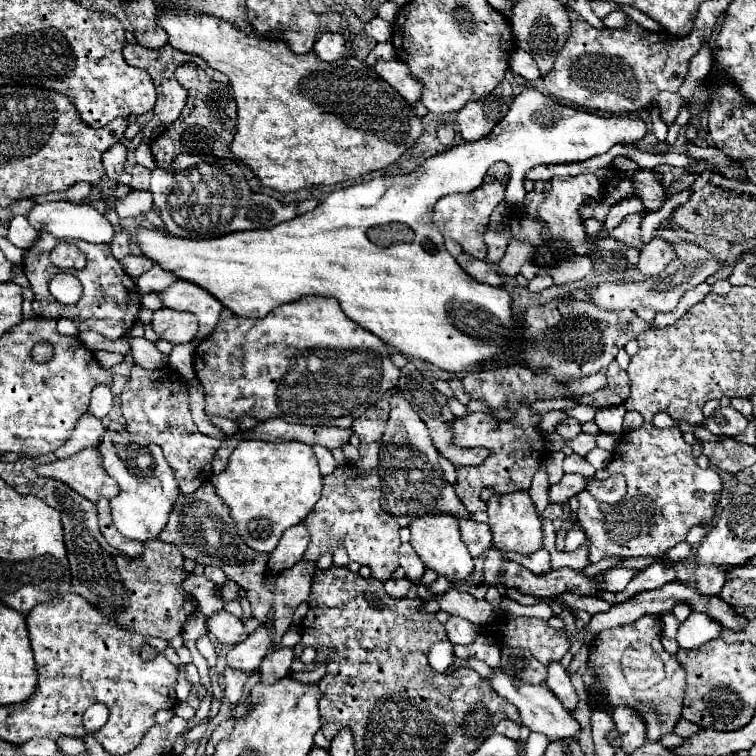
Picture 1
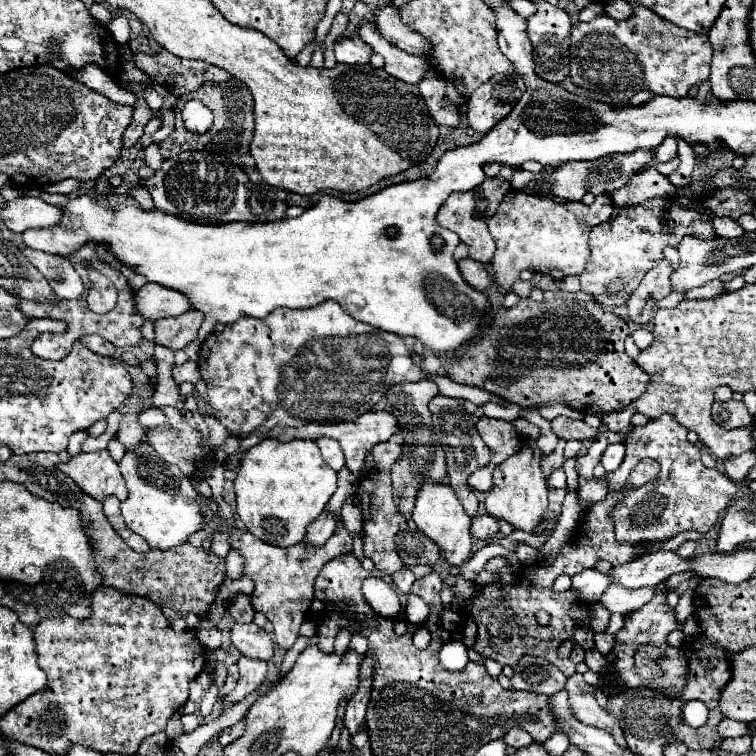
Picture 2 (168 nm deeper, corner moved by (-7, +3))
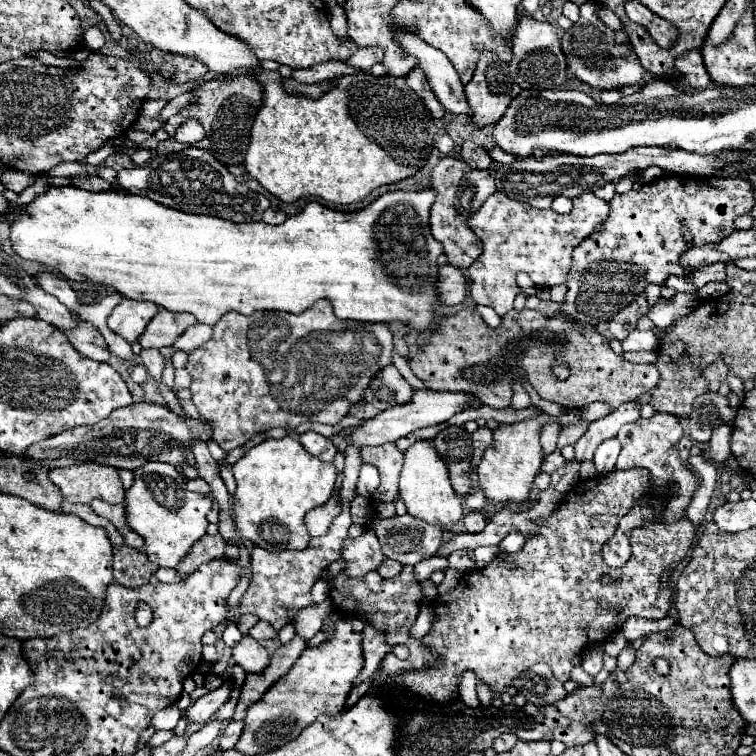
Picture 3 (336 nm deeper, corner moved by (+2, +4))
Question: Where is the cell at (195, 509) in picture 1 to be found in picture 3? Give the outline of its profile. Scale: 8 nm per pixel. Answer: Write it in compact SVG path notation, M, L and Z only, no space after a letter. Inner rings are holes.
M348 446L346 450L346 468L344 468L344 482L342 482L342 512L334 518L330 530L326 536L322 538L312 538L310 546L306 546L306 550L278 550L278 552L270 552L270 550L262 550L262 548L254 548L250 554L250 564L252 564L252 580L250 586L246 590L246 594L242 596L242 600L238 602L238 606L234 608L240 614L254 614L260 620L266 620L276 632L282 630L284 624L290 624L294 620L294 616L306 608L312 606L312 596L310 590L314 586L314 582L318 580L318 574L322 568L330 566L334 560L340 558L340 550L342 550L342 542L348 538L348 528L352 524L350 520L350 502L356 496L356 480L358 480L358 472L360 472L360 450L356 446Z

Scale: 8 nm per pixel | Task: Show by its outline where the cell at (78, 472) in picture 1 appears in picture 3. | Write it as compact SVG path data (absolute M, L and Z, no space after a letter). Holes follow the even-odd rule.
M80 462L66 468L54 468L48 476L72 504L90 504L94 498L102 498L112 504L124 502L124 486L118 472L110 470L110 466Z

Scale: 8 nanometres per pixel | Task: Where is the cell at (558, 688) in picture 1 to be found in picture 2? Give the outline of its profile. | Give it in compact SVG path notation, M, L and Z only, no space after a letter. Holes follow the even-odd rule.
M576 672L567 679L565 690L569 693L569 703L571 703L571 709L575 711L575 717L581 723L587 723L591 727L607 731L619 747L627 749L627 743L625 743L623 731L619 727L619 721L615 717L611 717L605 709L601 709L597 699L593 697L591 689L593 687L586 685L583 675L580 673Z

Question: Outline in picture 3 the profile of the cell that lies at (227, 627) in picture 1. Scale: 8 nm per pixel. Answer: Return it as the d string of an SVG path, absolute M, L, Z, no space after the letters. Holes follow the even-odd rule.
M250 634L242 636L242 640L232 648L232 658L248 674L260 674L270 662L266 648L258 640L254 640Z

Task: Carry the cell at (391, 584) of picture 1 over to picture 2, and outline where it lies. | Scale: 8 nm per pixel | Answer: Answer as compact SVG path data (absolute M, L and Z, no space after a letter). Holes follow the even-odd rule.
M401 567L397 573L391 575L391 579L397 585L397 589L401 589L403 593L409 593L411 591L411 585L415 581L415 575L413 575L411 567Z

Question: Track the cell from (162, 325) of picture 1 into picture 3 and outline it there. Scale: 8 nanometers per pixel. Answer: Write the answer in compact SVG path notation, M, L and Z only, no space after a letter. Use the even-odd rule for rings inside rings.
M160 310L140 336L140 344L142 348L172 346L176 338L182 336L192 324L196 324L196 318L192 314L174 314L170 310Z

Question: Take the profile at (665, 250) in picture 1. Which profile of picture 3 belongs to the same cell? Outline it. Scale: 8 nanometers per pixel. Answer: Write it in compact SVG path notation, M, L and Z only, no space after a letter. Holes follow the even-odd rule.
M658 284L646 286L642 294L638 294L624 310L620 310L610 320L610 334L622 342L636 328L638 320L646 314L646 310L660 298L660 292L662 292L662 286Z

